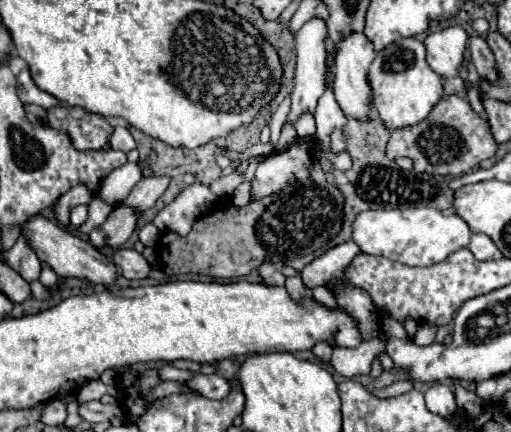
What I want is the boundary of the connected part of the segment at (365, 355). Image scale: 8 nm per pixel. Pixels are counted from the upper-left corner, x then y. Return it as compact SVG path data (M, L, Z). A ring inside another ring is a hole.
M380 334L374 340L362 342L358 348L334 348L334 352L332 352L334 370L346 378L370 374L372 362L384 350L386 340L388 338L384 334Z

